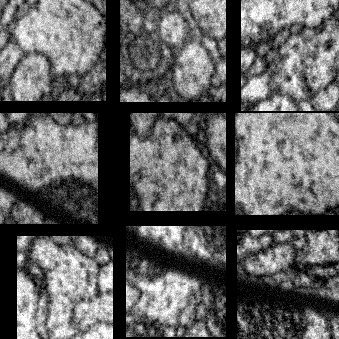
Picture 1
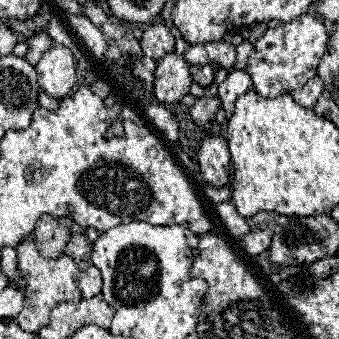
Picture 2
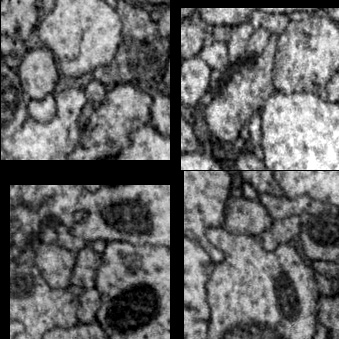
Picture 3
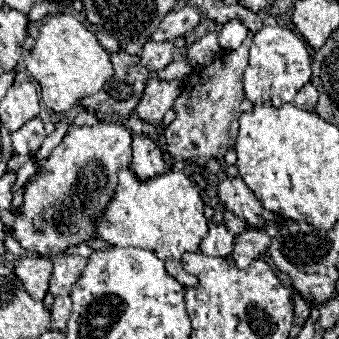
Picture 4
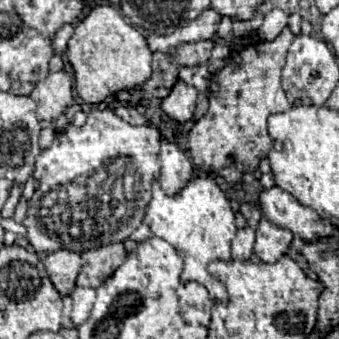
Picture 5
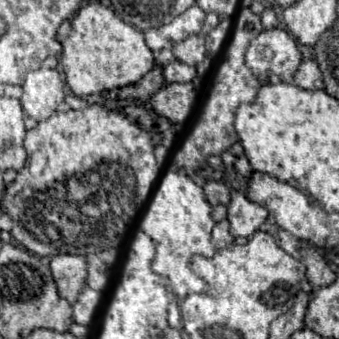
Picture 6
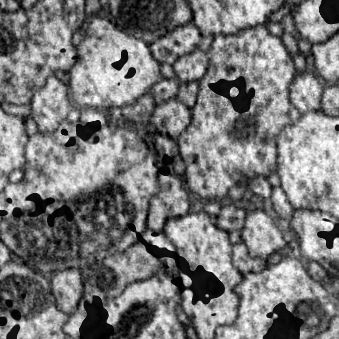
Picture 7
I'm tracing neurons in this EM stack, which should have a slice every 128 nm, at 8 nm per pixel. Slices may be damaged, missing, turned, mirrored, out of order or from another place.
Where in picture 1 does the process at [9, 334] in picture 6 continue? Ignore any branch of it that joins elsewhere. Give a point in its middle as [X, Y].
[69, 277]

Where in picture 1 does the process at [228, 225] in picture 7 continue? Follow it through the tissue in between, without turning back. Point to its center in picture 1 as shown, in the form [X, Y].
[314, 247]

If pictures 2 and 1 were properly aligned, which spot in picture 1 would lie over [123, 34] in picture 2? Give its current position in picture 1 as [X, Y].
[139, 23]

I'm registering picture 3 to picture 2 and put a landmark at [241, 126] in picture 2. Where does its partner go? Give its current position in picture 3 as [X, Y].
[266, 123]

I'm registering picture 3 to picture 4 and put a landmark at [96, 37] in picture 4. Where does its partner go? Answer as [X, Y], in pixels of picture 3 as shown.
[115, 8]

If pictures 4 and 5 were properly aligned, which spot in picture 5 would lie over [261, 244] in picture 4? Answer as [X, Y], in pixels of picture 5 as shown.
[285, 243]

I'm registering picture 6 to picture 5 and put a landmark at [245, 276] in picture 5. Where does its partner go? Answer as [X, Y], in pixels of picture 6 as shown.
[221, 257]

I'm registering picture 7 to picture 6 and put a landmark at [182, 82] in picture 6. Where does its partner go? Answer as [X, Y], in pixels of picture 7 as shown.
[181, 94]

